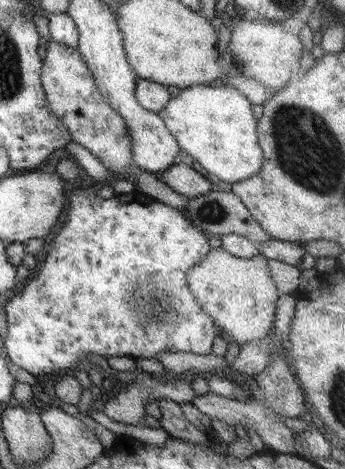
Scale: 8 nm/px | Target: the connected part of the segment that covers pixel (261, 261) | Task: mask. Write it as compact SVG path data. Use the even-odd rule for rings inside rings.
M212 248L199 263L187 270L188 288L203 311L214 320L221 335L239 346L260 342L273 329L281 294L267 261L262 254L236 258L222 248Z

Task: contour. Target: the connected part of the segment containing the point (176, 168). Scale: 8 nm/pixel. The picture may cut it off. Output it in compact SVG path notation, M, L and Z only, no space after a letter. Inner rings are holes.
M188 160L172 165L160 177L172 190L188 198L199 197L214 190L210 180L193 169Z

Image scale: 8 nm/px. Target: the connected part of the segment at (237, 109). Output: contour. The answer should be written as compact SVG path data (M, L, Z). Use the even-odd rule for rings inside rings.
M192 85L181 89L180 94L158 113L182 153L199 162L212 177L224 182L249 182L263 166L263 150L259 145L257 126L251 102L240 90L211 85Z

